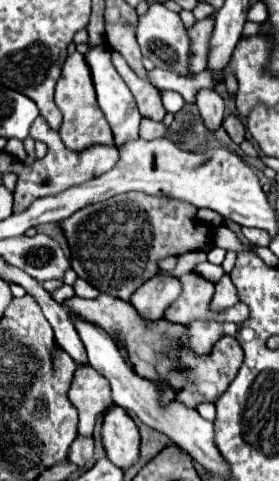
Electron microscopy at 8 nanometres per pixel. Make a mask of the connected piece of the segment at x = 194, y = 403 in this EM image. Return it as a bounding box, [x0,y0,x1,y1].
[64,295,244,409]

